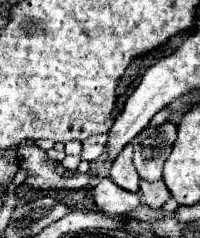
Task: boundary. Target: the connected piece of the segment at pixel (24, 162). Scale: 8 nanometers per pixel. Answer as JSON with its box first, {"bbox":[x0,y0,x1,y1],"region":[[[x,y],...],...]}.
{"bbox":[19,145,95,189],"region":[[[23,145],[19,151],[19,165],[29,171],[27,185],[35,189],[83,189],[91,187],[95,173],[73,175],[69,179],[63,177],[65,167],[57,161],[51,161],[45,151],[37,149],[35,145]]]}

